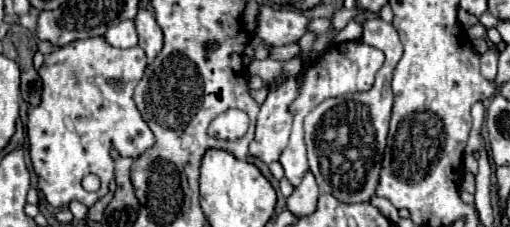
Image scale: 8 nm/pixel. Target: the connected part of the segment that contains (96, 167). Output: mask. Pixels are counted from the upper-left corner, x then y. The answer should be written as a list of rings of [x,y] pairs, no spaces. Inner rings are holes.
[[[102,36],[70,42],[68,46],[62,46],[46,56],[44,66],[38,70],[44,82],[42,102],[28,114],[28,142],[32,166],[34,172],[38,174],[38,188],[52,206],[62,208],[68,206],[72,200],[92,206],[94,202],[98,202],[102,196],[108,194],[108,186],[114,180],[116,160],[110,158],[110,152],[116,150],[120,158],[136,158],[156,142],[152,130],[142,120],[132,98],[134,88],[144,74],[144,68],[146,68],[146,54],[140,46],[118,50],[110,46]],[[88,174],[96,174],[100,178],[102,182],[100,190],[86,192],[82,188],[80,182]]]

